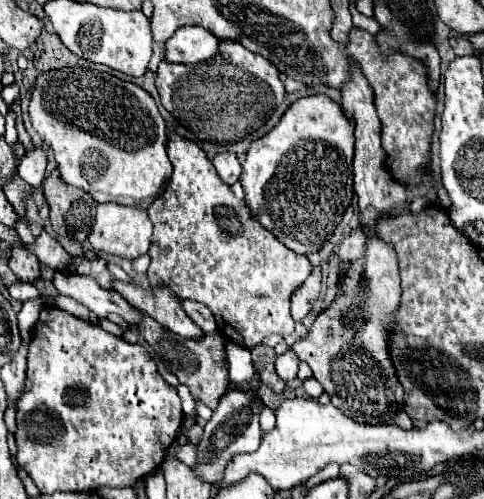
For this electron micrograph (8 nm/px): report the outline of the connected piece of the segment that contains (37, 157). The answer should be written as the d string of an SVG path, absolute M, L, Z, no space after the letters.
M34 147L32 151L26 151L26 155L22 157L22 161L18 165L18 173L32 187L40 187L42 181L44 181L46 163L48 163L46 151L40 149L40 147Z

